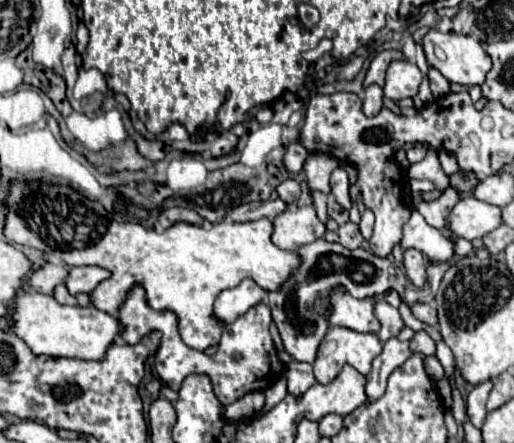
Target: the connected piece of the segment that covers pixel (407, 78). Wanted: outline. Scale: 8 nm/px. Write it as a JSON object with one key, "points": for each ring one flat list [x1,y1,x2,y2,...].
{"points":[[392,61,386,73,384,95,392,101,414,97,422,83,422,73,416,63,410,61]]}

